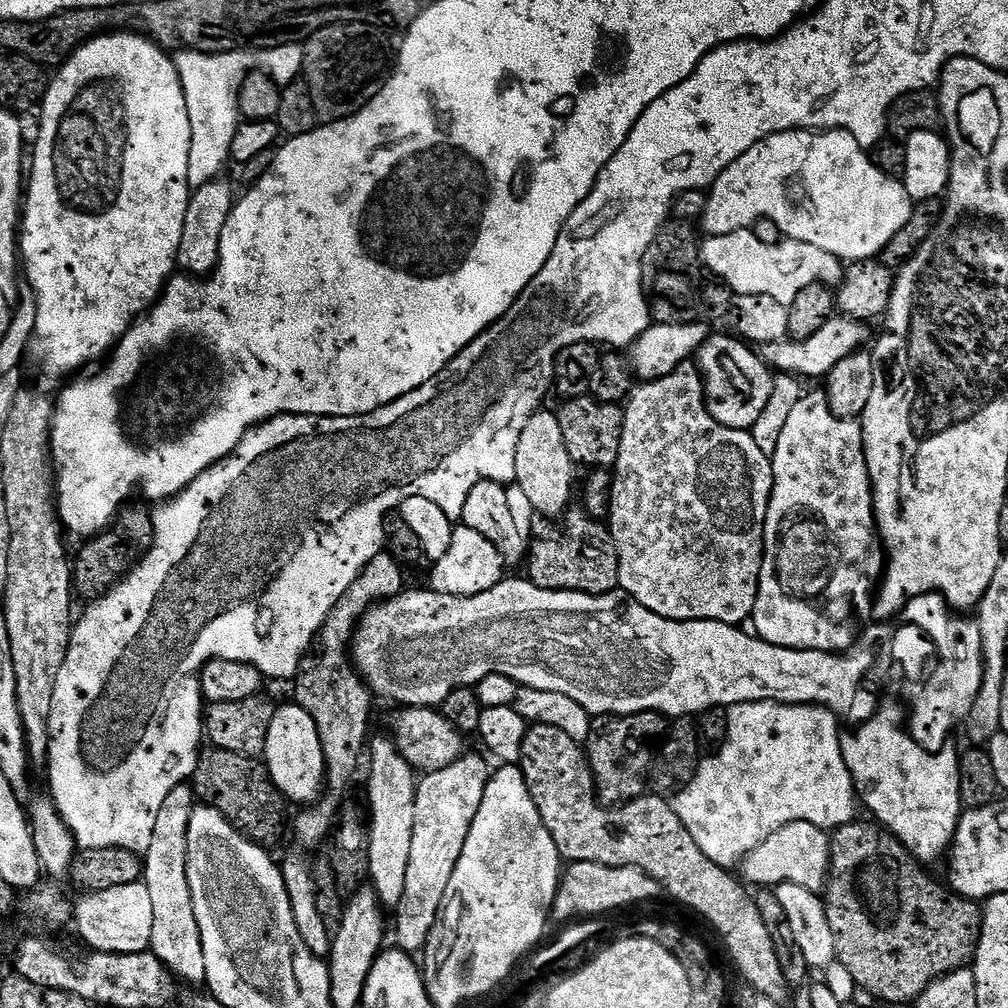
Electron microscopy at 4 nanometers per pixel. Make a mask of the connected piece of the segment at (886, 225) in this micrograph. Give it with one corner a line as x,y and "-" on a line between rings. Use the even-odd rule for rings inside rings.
793,130
790,132
776,132
772,136
767,136
754,146
750,146
750,150
746,150
746,154
742,154
742,158
730,162
730,166
726,166
726,170
722,170
719,178
713,182
711,188
707,189
707,200
702,217
705,233
708,236
734,234
735,232
751,229
759,220
769,220
774,222
774,226
778,226
781,237
806,242
810,246
818,246
818,250
826,250
826,254
834,254
841,262
870,260
879,257
885,246
890,242
890,238
894,238
894,234
898,234
898,230
902,230
902,226
906,226
906,222
910,222
914,211
914,202
908,197
908,191
904,189
903,183
897,177
895,180
894,177
887,176
868,156
871,155
866,149
851,134
843,130
820,130
817,132

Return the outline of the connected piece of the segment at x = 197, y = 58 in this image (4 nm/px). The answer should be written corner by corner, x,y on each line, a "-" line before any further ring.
299,43
283,44
263,50
237,50
235,52
193,52
180,50
174,56
176,69
186,94
186,110
190,118
192,141
188,163
188,186
195,190
217,179
230,164
232,144
236,141
236,129
242,123
237,96
241,84
249,73
263,70
283,86
293,83
304,71
304,50

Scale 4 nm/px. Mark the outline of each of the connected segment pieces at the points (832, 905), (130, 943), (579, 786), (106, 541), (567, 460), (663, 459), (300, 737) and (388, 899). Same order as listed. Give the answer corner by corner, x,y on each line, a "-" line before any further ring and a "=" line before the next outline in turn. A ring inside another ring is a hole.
867,822
868,824
860,823
844,824
841,828
835,829
830,836
832,841
832,862
828,870
828,882
822,893
822,899
824,901
824,909
826,910
826,918
830,922
830,930
834,934
836,960
850,970
857,989
864,991
865,988
870,995
877,996
878,999
885,1000
888,1004
911,1005
936,980
948,976
951,972
956,972
960,968
967,968
975,961
976,947
980,945
980,931
982,930
984,914
981,905
977,901
966,900
964,897
958,896
955,892
949,890
943,883
940,885
938,881
931,880
920,869
923,868
921,861
917,860
905,848
904,843
901,840
897,840
887,828
882,828
875,822
=
144,883
114,886
110,890
88,892
74,904
74,924
80,927
80,936
89,945
89,949
97,952
121,952
134,954
149,951
154,930
154,906
150,902
150,890
=
545,724
529,727
522,742
518,766
526,778
530,798
534,798
534,806
538,806
538,814
542,814
542,822
546,822
546,830
550,830
554,846
558,846
561,861
573,864
590,862
607,868
637,868
642,874
654,878
654,882
658,882
665,893
669,892
678,903
693,908
698,915
705,916
716,927
716,932
724,939
741,978
757,992
757,997
772,1000
777,1006
783,1005
788,992
790,996
790,985
782,974
782,966
774,942
770,938
770,930
766,930
766,922
762,922
762,914
758,910
753,893
748,893
749,889
729,869
718,866
711,856
702,854
702,846
698,846
698,842
690,838
690,830
682,826
682,818
678,818
678,814
665,797
645,794
619,806
600,803
596,779
592,777
592,767
588,764
588,754
581,741
=
125,507
112,521
110,527
93,536
80,553
75,553
72,578
74,592
84,602
95,602
107,594
111,588
123,581
124,577
143,560
144,555
152,549
154,529
152,526
153,513
144,508
=
555,411
535,412
530,422
526,422
526,430
522,430
522,438
518,438
514,466
516,467
515,487
520,488
526,498
530,498
533,513
537,517
563,517
573,503
572,471
574,471
574,465
570,453
566,450
566,442
562,439
562,426
558,426
=
682,363
665,377
658,377
657,380
649,380
633,387
624,408
622,442
615,469
611,473
612,498
606,520
610,525
612,541
616,547
620,588
642,606
646,606
646,610
667,620
713,620
737,626
743,625
745,623
743,620
747,621
751,617
758,598
760,571
764,561
764,523
774,486
769,453
767,451
764,453
760,449
759,442
752,435
751,431
742,428
722,426
712,417
704,391
704,377
695,363
=
289,702
285,708
277,707
274,722
270,722
270,734
266,734
263,759
276,788
289,801
297,800
304,804
307,800
315,801
321,795
326,784
322,742
314,718
310,718
310,714
306,714
299,704
=
373,735
370,740
372,769
368,772
368,804
372,807
372,812
370,811
366,867
377,900
385,909
392,910
402,898
406,886
406,866
410,862
410,842
414,838
418,776
413,765
396,747
395,739
385,736

